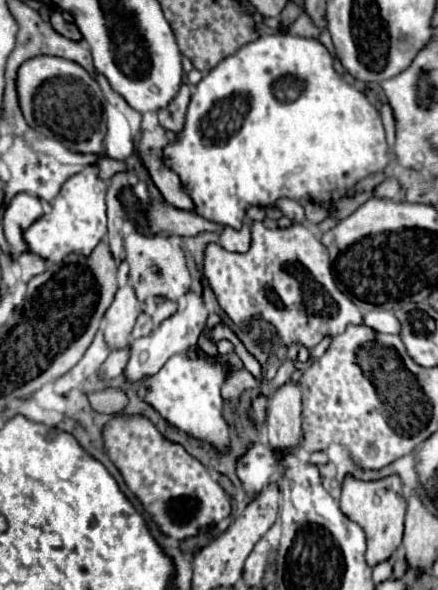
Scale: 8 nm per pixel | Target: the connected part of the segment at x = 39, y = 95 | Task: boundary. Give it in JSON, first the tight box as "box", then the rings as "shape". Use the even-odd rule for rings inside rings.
{"box":[17,57,106,155],"shape":[[[35,57],[27,61],[17,73],[17,91],[21,111],[27,121],[45,125],[55,135],[63,137],[73,149],[84,154],[102,155],[103,138],[106,133],[103,119],[103,93],[89,73],[85,73],[73,61],[61,57]],[[101,135],[101,137],[95,137]]]}

